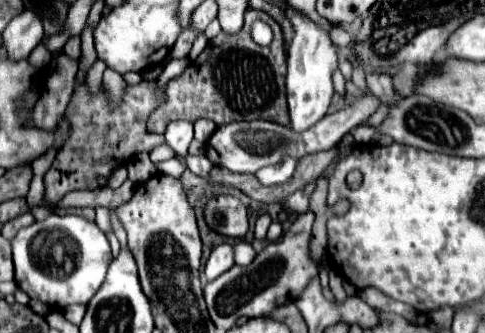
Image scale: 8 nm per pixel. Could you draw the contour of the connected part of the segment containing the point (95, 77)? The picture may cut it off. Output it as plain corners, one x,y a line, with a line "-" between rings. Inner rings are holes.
95,61
95,65
87,73
87,89
89,89
89,95
99,95
101,93
101,75
103,75
105,69
107,69
107,65
103,65
103,61

